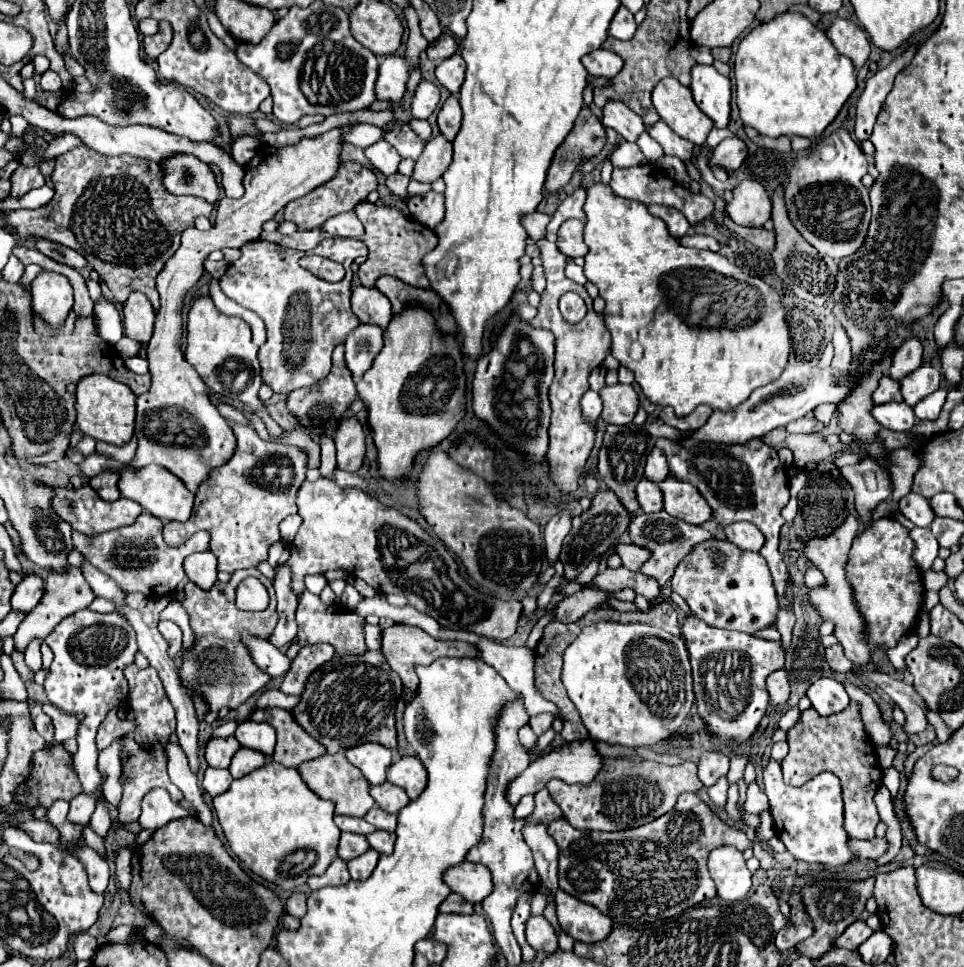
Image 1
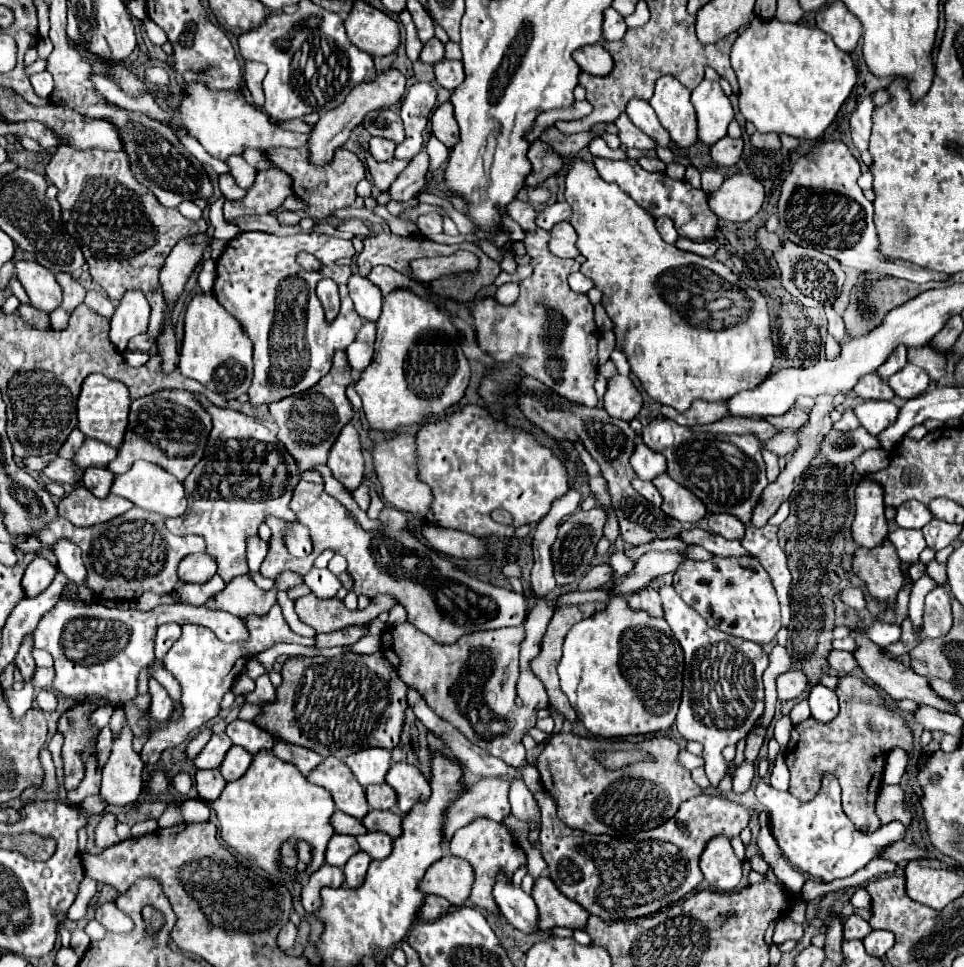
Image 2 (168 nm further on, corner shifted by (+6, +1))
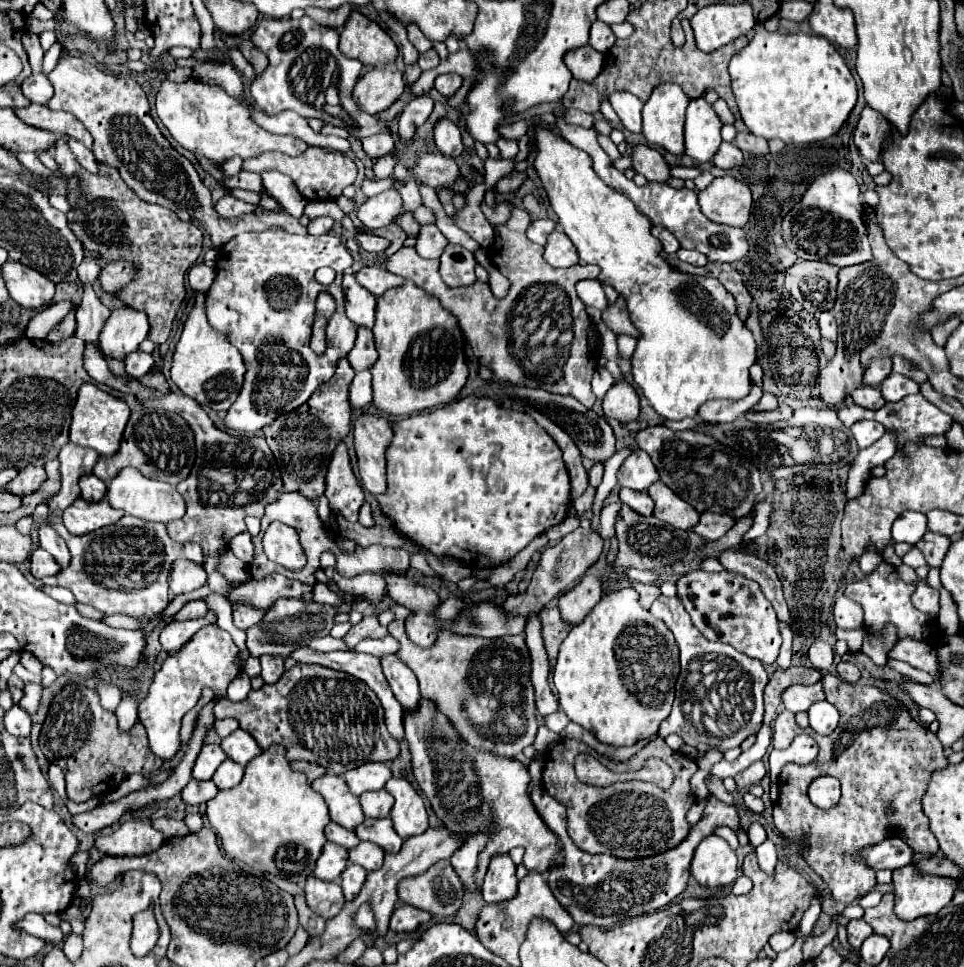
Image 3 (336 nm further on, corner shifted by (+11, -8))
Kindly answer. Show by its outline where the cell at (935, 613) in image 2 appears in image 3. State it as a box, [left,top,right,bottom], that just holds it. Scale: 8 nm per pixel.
[913,581,939,619]

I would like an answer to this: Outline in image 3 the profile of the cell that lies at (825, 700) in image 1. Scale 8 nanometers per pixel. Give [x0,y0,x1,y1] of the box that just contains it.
[809,701,839,735]

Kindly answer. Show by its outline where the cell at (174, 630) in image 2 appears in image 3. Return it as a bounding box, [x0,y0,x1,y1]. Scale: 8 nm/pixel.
[161,611,215,653]

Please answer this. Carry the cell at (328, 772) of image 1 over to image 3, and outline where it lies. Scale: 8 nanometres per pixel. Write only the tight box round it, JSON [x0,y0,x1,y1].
[311,773,365,829]

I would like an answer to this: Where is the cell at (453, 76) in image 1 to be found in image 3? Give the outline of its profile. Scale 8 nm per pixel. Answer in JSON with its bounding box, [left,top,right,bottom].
[435,73,463,97]

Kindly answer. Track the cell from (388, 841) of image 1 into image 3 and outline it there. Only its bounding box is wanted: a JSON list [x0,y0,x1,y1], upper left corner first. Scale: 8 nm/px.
[349,841,385,871]

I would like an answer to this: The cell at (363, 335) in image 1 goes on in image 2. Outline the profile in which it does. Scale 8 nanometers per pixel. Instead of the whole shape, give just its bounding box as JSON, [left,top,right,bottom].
[346,322,376,372]

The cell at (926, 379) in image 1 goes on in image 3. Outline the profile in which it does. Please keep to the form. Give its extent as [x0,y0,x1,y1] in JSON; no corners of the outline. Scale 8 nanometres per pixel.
[879,373,919,401]

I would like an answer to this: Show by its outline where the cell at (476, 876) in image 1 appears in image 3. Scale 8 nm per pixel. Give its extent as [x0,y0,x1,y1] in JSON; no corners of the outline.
[397,861,463,917]

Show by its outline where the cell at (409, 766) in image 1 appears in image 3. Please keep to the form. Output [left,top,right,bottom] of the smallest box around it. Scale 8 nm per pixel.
[385,779,429,839]

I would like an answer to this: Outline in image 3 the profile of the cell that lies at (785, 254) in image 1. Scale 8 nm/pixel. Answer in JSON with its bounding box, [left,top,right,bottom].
[785,261,837,311]

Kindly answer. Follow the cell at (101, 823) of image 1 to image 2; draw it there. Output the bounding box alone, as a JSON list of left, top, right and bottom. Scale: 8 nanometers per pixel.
[100,722,142,804]

